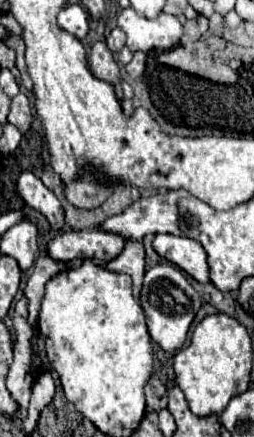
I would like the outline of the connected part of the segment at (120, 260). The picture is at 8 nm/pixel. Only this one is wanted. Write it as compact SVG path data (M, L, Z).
M128 240L122 254L116 256L112 262L108 262L108 270L112 272L124 272L128 276L132 276L134 282L134 294L136 298L140 296L140 288L142 288L142 278L144 278L144 246L136 240Z

